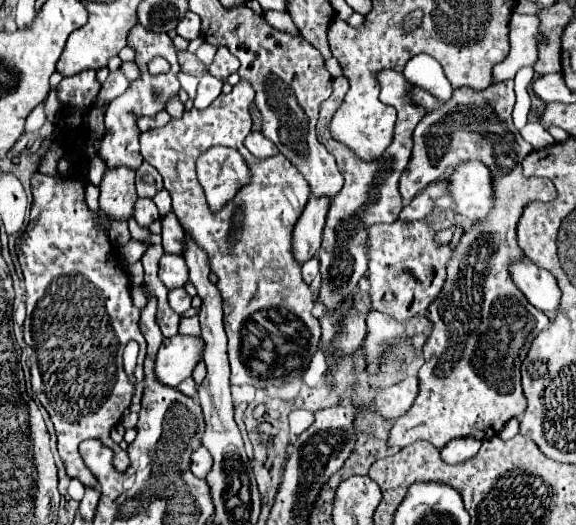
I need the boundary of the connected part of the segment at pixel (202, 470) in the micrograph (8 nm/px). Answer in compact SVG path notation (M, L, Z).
M200 447L194 451L192 455L192 473L200 479L206 479L206 475L210 473L210 467L212 467L212 459L210 459L210 451L206 451L206 447Z

